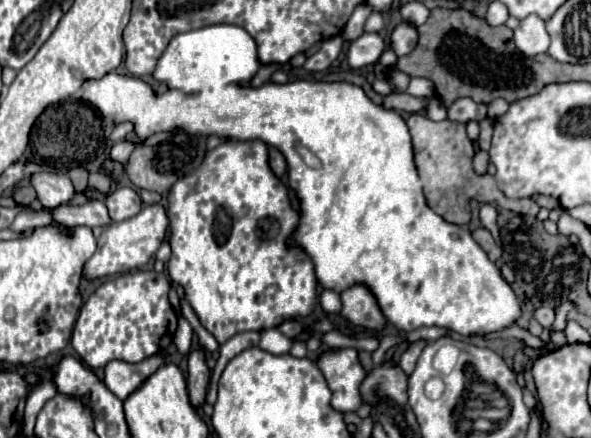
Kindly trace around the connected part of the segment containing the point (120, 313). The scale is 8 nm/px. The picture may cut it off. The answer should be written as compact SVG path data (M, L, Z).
M135 270L103 282L83 304L75 322L71 344L81 360L97 370L111 360L137 364L153 354L163 352L177 330L177 316L167 300L169 280L155 270Z

